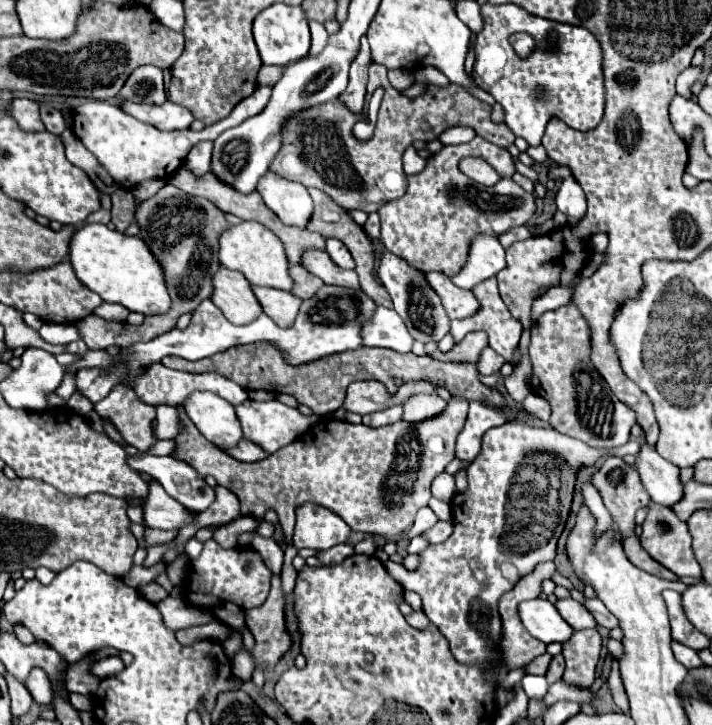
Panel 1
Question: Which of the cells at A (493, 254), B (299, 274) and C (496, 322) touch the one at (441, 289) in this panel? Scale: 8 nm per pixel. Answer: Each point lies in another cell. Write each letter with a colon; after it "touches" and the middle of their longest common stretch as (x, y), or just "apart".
A: touches (459, 286)
B: apart
C: touches (474, 313)

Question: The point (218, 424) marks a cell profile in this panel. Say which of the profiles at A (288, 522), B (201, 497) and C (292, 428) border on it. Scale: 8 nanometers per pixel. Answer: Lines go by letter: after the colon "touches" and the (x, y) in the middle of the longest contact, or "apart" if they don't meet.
A: touches (200, 431)
B: apart
C: touches (238, 422)

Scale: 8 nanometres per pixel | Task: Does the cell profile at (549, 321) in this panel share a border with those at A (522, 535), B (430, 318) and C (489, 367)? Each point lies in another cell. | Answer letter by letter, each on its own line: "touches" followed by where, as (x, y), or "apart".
A: touches (574, 438)
B: apart
C: apart

